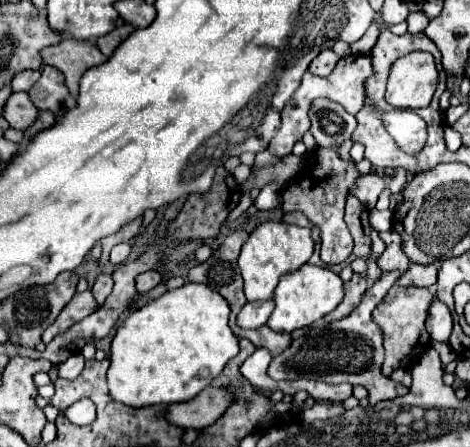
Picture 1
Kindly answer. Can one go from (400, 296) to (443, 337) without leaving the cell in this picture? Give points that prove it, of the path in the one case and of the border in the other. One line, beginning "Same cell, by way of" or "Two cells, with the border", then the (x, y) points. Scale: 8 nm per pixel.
Two cells, with the border (433, 343), (430, 340), (429, 334), (426, 332), (426, 320), (430, 308), (432, 308), (433, 301), (436, 300)

